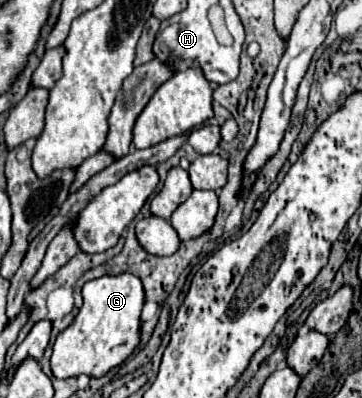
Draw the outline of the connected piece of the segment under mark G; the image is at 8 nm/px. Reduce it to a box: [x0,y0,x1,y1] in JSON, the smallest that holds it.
[51,273,145,379]

